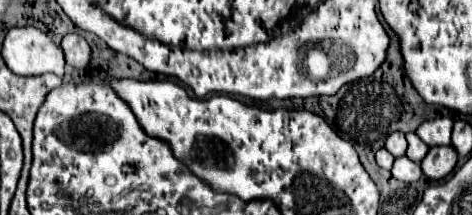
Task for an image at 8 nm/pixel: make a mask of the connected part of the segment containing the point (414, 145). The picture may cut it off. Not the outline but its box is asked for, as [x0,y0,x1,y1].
[405,133,429,163]

